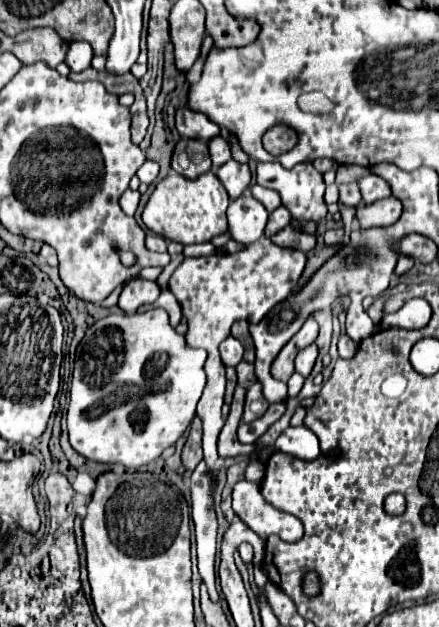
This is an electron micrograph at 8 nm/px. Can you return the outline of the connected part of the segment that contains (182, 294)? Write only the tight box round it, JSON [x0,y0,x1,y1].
[170,238,308,474]

